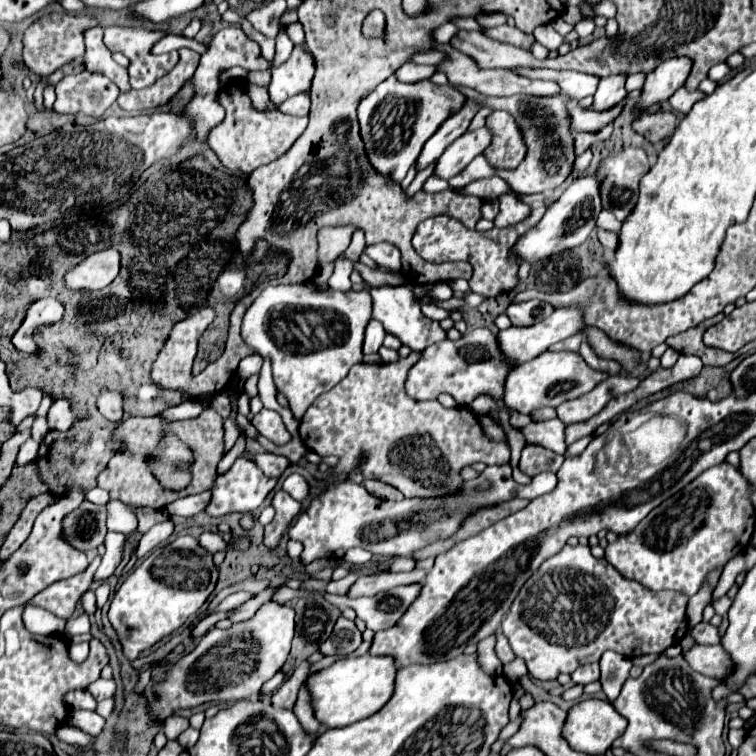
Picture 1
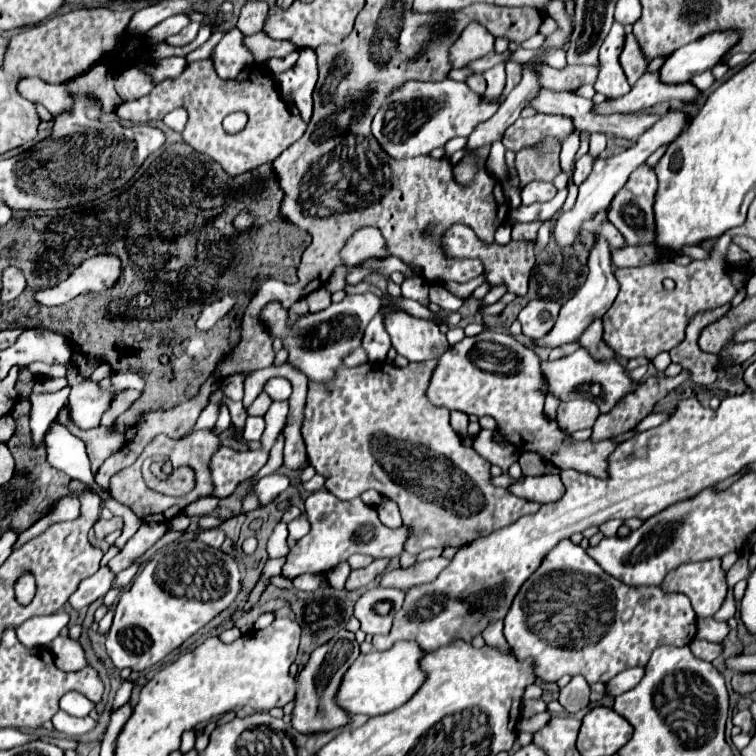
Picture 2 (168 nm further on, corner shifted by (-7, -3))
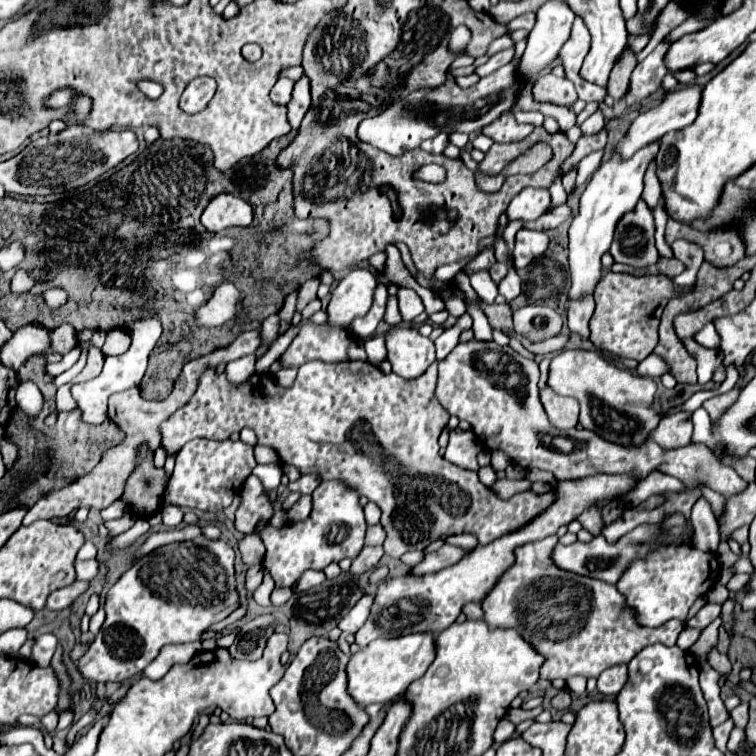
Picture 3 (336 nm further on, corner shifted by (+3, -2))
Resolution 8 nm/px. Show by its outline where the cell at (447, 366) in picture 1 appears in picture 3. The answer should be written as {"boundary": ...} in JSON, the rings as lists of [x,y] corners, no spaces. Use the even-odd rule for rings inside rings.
{"boundary":[[[472,339],[468,343],[458,343],[442,361],[438,361],[436,399],[450,415],[468,421],[478,441],[484,443],[486,449],[500,449],[510,457],[512,463],[520,465],[522,469],[538,467],[554,473],[556,479],[582,479],[598,473],[624,471],[634,471],[644,479],[652,469],[660,469],[662,473],[680,479],[688,487],[706,483],[722,495],[734,495],[746,487],[746,481],[732,467],[722,465],[704,443],[690,443],[680,449],[662,451],[654,441],[626,447],[610,443],[588,429],[558,431],[546,419],[546,411],[538,395],[538,379],[540,369],[534,359],[526,359],[512,347],[500,347],[494,341]],[[544,435],[566,435],[574,441],[574,449],[570,453],[562,453],[554,447],[548,447],[542,441]]]}

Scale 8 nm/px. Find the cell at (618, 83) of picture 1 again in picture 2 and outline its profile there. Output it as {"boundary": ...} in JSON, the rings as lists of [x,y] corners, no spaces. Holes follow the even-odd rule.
{"boundary":[[[614,22],[602,48],[600,48],[600,72],[598,80],[594,84],[596,92],[602,92],[608,98],[618,98],[624,96],[630,86],[626,82],[626,74],[620,66],[620,52],[626,42],[626,32],[620,22]]]}

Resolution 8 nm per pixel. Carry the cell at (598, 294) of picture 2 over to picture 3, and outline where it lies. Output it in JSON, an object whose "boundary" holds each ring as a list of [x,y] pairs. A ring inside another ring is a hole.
{"boundary":[[[658,143],[650,147],[642,147],[636,151],[630,159],[622,161],[618,155],[608,159],[592,177],[586,191],[580,197],[580,211],[572,219],[572,225],[568,229],[570,235],[570,275],[572,275],[572,287],[568,291],[568,299],[582,299],[592,297],[598,281],[602,279],[602,263],[600,257],[610,249],[614,227],[618,219],[630,211],[640,195],[642,195],[642,177],[648,167],[648,163],[654,159],[658,151]]]}

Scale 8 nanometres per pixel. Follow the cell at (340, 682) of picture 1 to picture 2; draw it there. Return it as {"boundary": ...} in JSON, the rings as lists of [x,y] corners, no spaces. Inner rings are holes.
{"boundary":[[[396,642],[386,652],[370,652],[360,654],[358,660],[348,668],[342,686],[336,694],[336,702],[346,708],[350,714],[368,714],[378,716],[386,714],[398,706],[402,706],[426,680],[424,670],[420,668],[420,660],[424,650],[416,642]]]}

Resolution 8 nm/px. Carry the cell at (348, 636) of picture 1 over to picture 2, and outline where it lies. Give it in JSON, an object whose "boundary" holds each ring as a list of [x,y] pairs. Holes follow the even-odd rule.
{"boundary":[[[340,630],[336,636],[332,636],[332,640],[324,642],[310,654],[308,664],[298,674],[298,688],[296,688],[294,710],[292,710],[292,728],[306,734],[318,734],[328,730],[342,730],[344,726],[350,724],[352,716],[348,716],[348,712],[344,712],[344,708],[340,708],[334,698],[346,670],[358,658],[358,654],[360,654],[360,646],[354,634],[348,630]]]}

